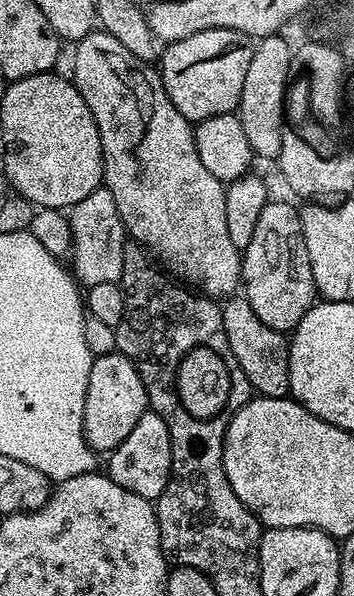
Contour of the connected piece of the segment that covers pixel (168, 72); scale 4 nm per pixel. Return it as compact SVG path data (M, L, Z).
M228 28L201 30L201 34L189 34L189 38L181 38L177 42L166 45L162 49L161 60L162 56L163 85L173 106L177 106L177 110L184 118L198 122L226 112L234 113L238 109L241 90L245 86L245 73L249 71L249 58L253 58L252 37Z

